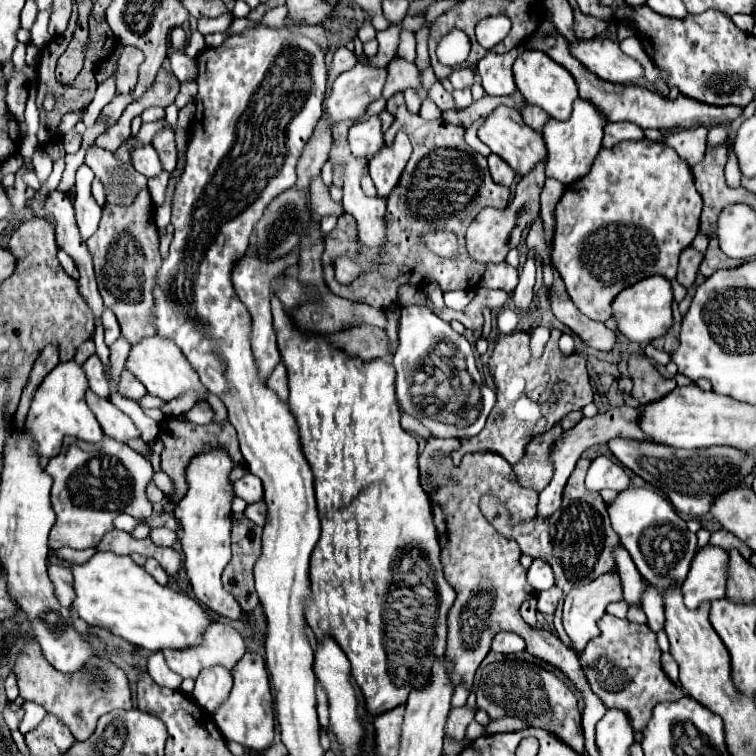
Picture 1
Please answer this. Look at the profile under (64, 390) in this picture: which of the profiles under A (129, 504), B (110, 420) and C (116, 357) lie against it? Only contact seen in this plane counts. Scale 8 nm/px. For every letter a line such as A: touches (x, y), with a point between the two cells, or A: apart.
A: touches (86, 441)
B: touches (93, 414)
C: apart

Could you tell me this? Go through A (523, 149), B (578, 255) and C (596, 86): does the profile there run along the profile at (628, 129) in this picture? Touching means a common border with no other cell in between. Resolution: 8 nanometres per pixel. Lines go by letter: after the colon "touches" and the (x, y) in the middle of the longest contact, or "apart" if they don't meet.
A: apart
B: touches (622, 140)
C: touches (627, 121)

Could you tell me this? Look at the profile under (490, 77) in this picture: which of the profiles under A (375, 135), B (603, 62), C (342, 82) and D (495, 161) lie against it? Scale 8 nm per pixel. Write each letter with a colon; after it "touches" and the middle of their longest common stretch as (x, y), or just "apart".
A: apart
B: apart
C: apart
D: apart

